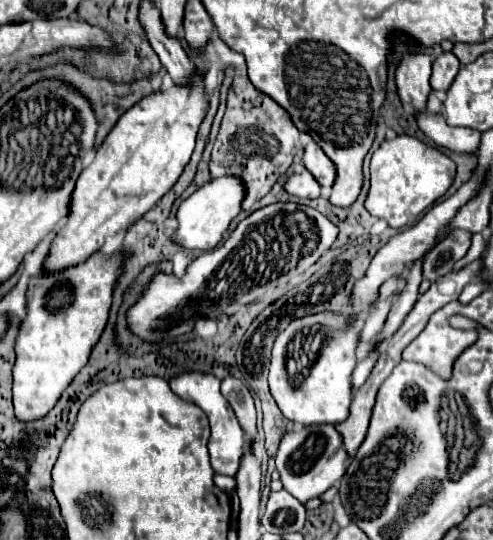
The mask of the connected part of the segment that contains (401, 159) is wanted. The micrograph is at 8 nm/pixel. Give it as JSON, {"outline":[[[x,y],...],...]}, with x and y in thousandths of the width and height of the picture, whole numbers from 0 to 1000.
{"outline":[[[807,250],[799,261],[779,261],[771,269],[771,276],[759,280],[759,287],[755,287],[755,298],[751,298],[751,354],[746,354],[746,365],[738,372],[738,383],[759,402],[783,406],[791,420],[815,424],[832,413],[836,402],[856,398],[880,372],[888,372],[909,354],[909,346],[921,335],[921,324],[925,324],[925,306],[897,280],[856,265],[844,254]]]}

